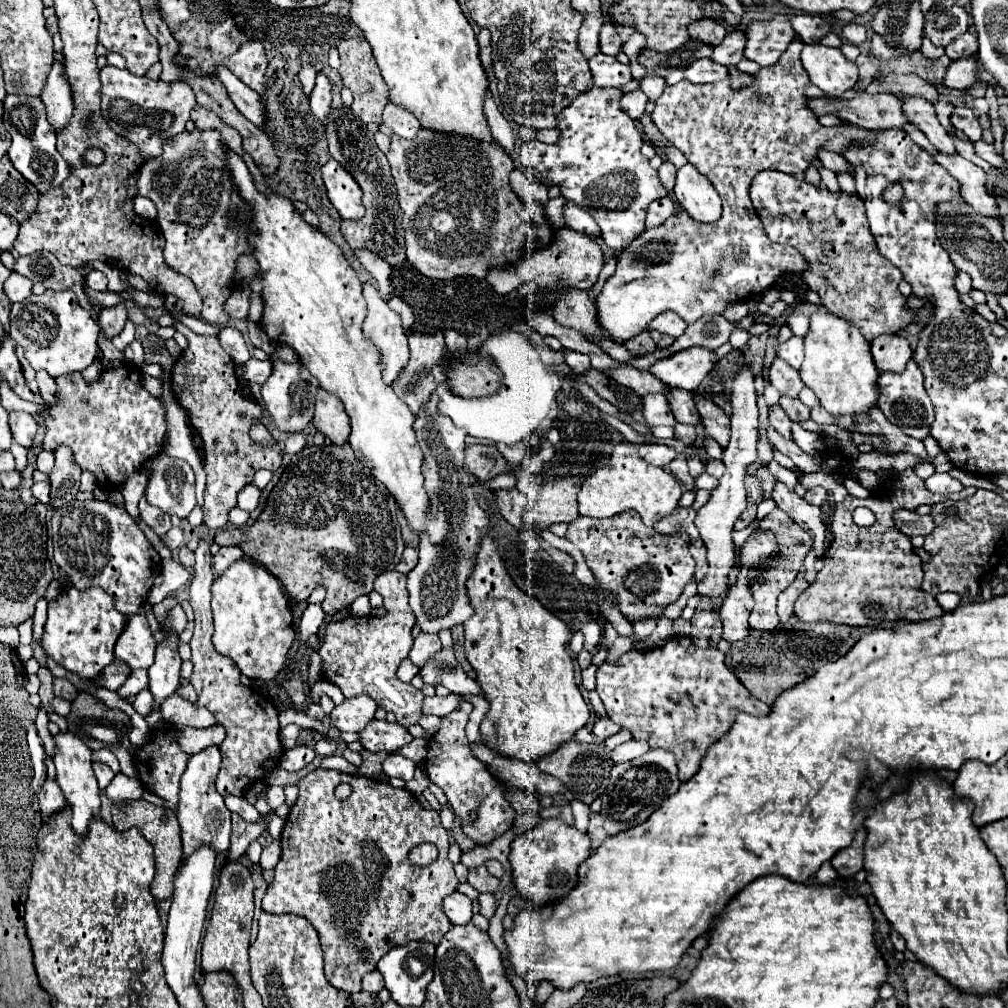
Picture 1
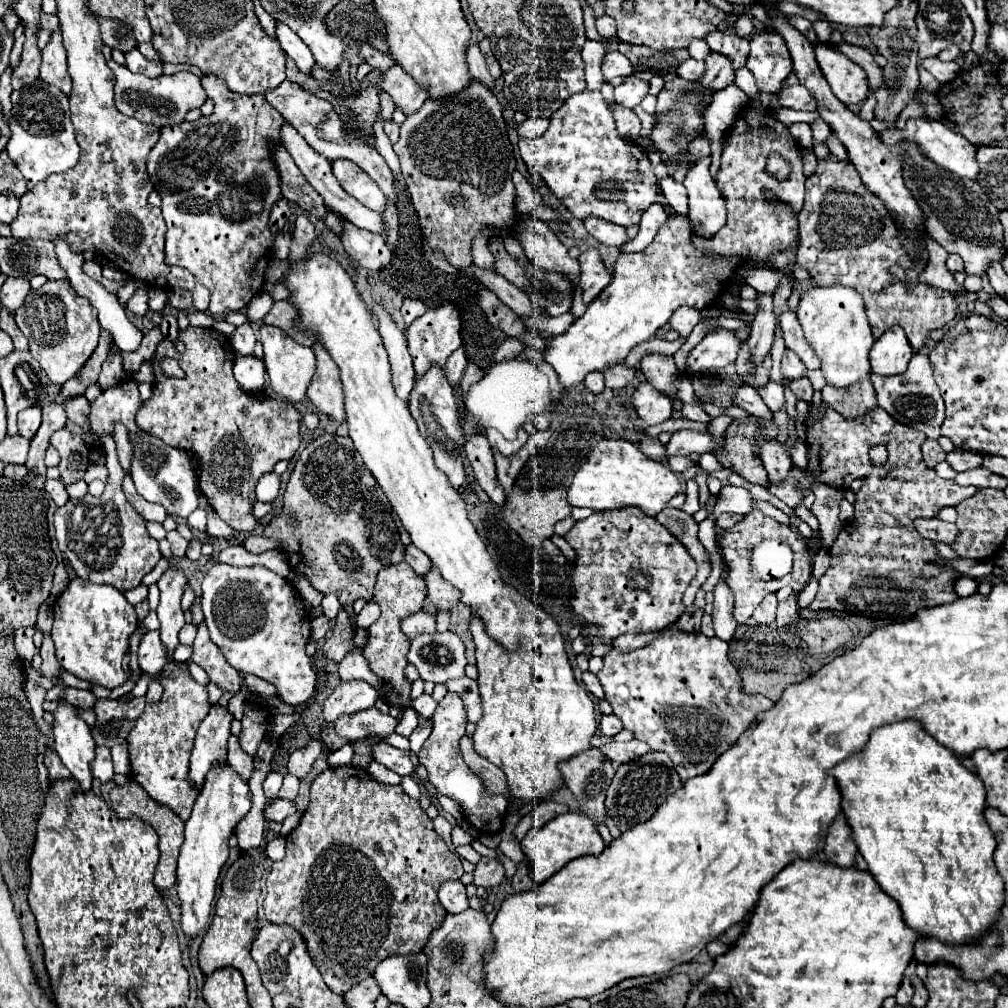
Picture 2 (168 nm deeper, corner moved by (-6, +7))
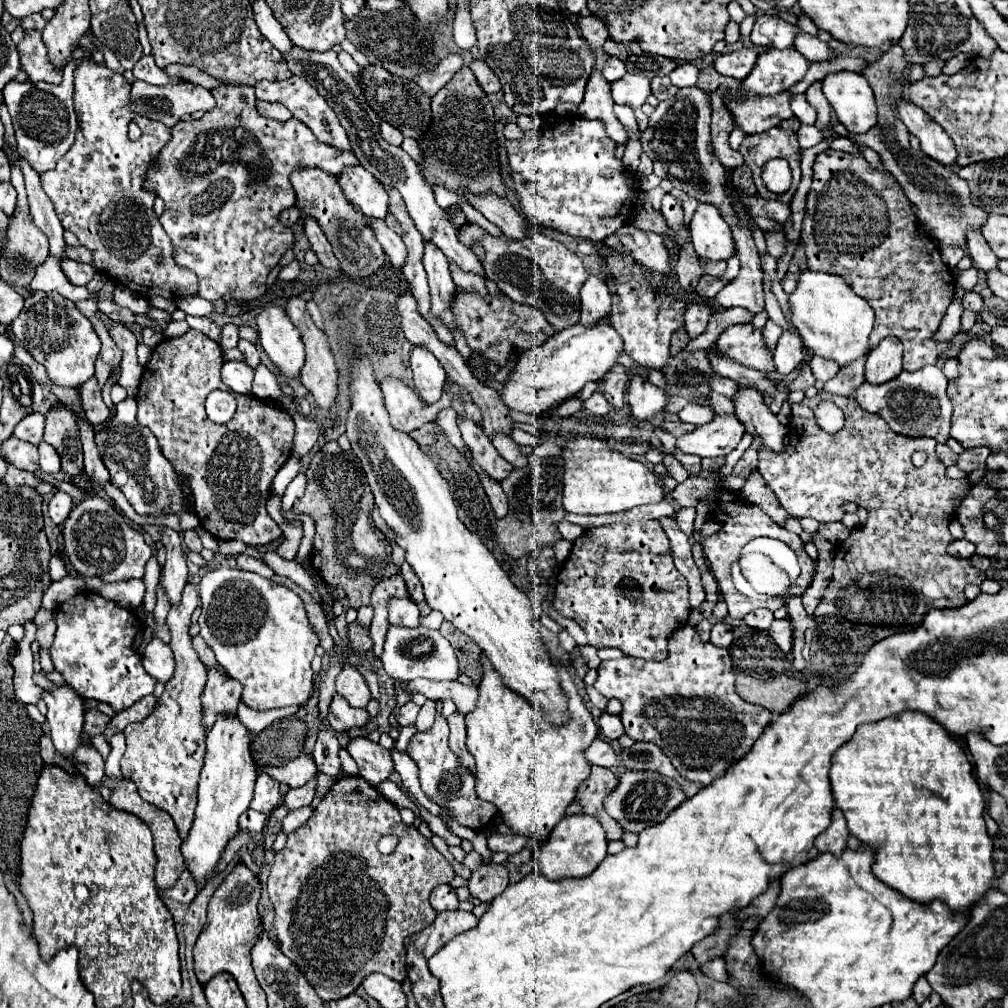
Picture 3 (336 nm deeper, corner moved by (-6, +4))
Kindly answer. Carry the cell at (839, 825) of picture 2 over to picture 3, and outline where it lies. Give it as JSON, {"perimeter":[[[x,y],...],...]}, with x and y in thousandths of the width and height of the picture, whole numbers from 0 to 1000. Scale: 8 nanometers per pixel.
{"perimeter":[[[833,803],[825,805],[825,816],[823,820],[813,826],[813,830],[810,830],[810,842],[813,846],[825,846],[825,848],[835,848],[839,842],[839,834],[841,834],[843,826],[839,822],[839,813],[835,809]]]}

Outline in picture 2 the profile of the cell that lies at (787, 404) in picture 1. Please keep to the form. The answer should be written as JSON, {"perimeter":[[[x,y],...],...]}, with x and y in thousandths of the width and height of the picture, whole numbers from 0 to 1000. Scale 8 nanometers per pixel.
{"perimeter":[[[798,371],[796,375],[792,375],[792,377],[786,377],[784,379],[784,387],[790,391],[790,395],[794,395],[794,397],[800,397],[800,399],[804,399],[806,397],[806,381],[804,381],[804,377],[802,377],[802,373]]]}

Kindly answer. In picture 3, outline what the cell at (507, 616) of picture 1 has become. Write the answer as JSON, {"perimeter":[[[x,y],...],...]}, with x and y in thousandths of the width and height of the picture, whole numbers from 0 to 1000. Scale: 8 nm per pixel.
{"perimeter":[[[478,648],[478,664],[480,672],[474,682],[474,697],[468,707],[462,709],[462,721],[464,721],[464,735],[462,741],[472,753],[472,787],[476,793],[486,795],[494,801],[496,809],[500,811],[500,816],[508,820],[508,826],[526,828],[532,834],[542,834],[546,828],[546,822],[560,811],[562,801],[571,789],[573,779],[585,769],[585,759],[579,755],[579,743],[591,733],[593,719],[589,717],[587,707],[581,703],[579,693],[575,691],[569,674],[565,672],[563,664],[554,656],[548,654],[554,666],[556,682],[563,693],[563,715],[558,719],[548,719],[540,713],[540,707],[532,703],[522,691],[516,691],[516,688],[502,684],[498,672],[488,664],[488,658]]]}

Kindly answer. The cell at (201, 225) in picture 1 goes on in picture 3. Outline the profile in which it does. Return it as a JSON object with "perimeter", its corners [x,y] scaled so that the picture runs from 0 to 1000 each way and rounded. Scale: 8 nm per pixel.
{"perimeter":[[[218,84],[210,88],[214,106],[202,112],[198,120],[179,120],[171,126],[171,136],[159,154],[151,160],[145,172],[143,186],[153,189],[163,201],[165,209],[159,215],[163,229],[173,245],[173,259],[190,267],[198,277],[198,295],[206,299],[218,299],[224,293],[240,301],[252,299],[264,291],[264,275],[278,255],[290,245],[290,227],[276,219],[278,209],[292,205],[294,195],[288,182],[288,172],[294,168],[319,168],[327,174],[335,174],[341,166],[353,164],[355,158],[349,150],[337,150],[313,140],[310,130],[296,118],[284,122],[260,116],[254,110],[252,86]]]}

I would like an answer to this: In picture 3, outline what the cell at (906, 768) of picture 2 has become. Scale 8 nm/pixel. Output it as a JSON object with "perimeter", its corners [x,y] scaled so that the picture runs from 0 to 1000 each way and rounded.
{"perimeter":[[[895,707],[889,711],[881,711],[873,717],[859,717],[853,719],[847,727],[847,731],[837,737],[837,741],[833,741],[827,751],[825,751],[825,763],[823,763],[823,777],[825,777],[825,787],[827,787],[827,795],[829,801],[835,803],[839,816],[841,816],[841,824],[853,832],[855,838],[865,840],[867,844],[867,856],[865,856],[865,866],[879,876],[881,880],[889,882],[891,886],[895,886],[897,890],[913,896],[913,898],[921,898],[925,894],[935,894],[940,898],[940,902],[944,906],[956,906],[962,904],[968,894],[974,894],[978,884],[984,882],[984,874],[988,870],[986,866],[986,854],[984,854],[984,830],[978,824],[978,816],[976,816],[976,791],[972,785],[972,779],[968,777],[968,773],[964,771],[964,759],[954,743],[954,739],[944,733],[940,727],[937,727],[937,723],[933,723],[933,719],[929,719],[929,715],[925,715],[923,711],[917,711],[917,707]]]}

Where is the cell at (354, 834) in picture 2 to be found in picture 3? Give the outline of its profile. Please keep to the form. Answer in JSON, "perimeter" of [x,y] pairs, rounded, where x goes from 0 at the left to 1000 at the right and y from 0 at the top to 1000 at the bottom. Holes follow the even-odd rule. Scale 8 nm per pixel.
{"perimeter":[[[357,769],[337,771],[321,789],[310,811],[286,828],[284,840],[274,846],[266,868],[266,888],[272,898],[272,924],[284,949],[288,949],[306,969],[319,993],[339,991],[355,981],[367,965],[381,965],[393,973],[403,971],[403,938],[401,932],[425,920],[433,904],[427,900],[427,886],[433,878],[446,876],[452,870],[450,860],[411,818],[397,814],[391,797],[365,779]],[[379,828],[393,828],[397,834],[387,848],[375,844]]]}

